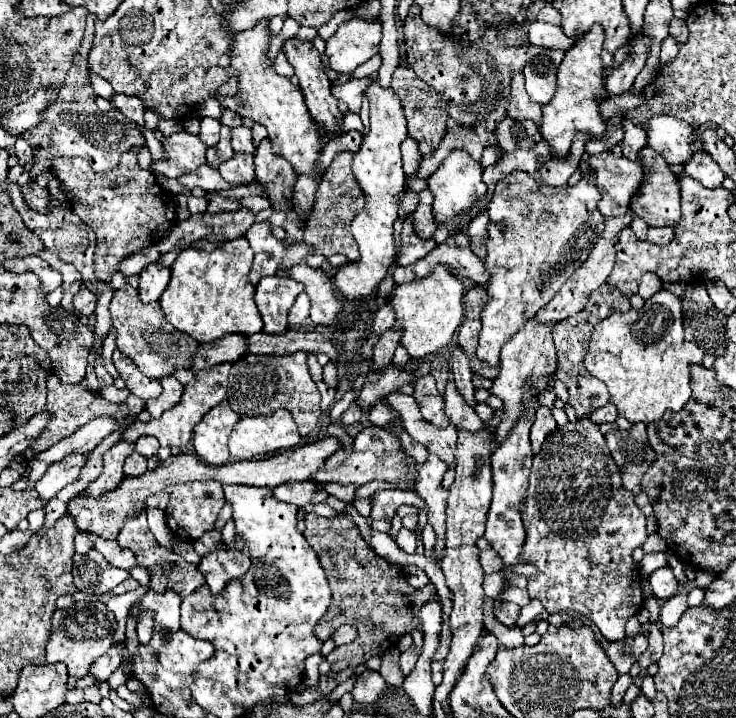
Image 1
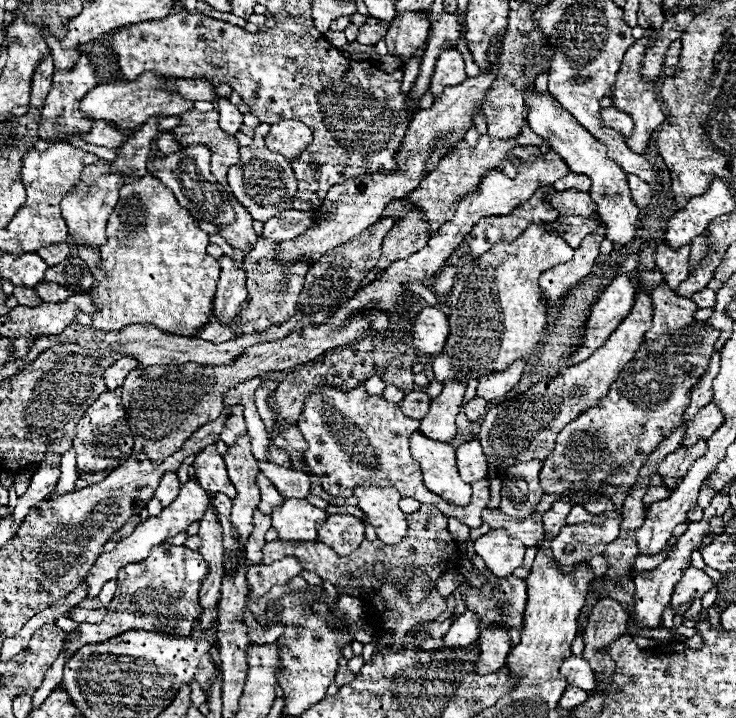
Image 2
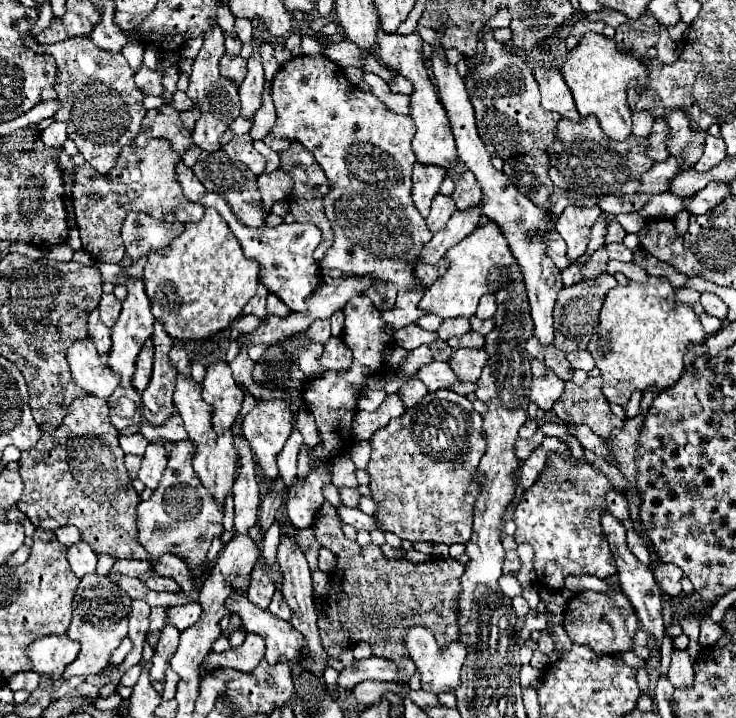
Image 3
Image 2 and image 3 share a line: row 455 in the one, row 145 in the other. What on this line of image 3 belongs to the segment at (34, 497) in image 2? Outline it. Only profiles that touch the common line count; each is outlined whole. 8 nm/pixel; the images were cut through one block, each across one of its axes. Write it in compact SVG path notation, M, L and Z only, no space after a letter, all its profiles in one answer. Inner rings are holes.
M52 122L46 130L42 130L40 138L46 146L62 146L68 140L68 132L66 132L66 122Z

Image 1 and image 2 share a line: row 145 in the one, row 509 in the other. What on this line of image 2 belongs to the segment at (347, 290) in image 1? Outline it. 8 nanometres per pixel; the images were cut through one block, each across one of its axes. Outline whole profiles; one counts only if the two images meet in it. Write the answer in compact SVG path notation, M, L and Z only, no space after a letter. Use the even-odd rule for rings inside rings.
M356 486L354 496L360 498L358 506L368 516L368 524L374 526L378 538L384 544L398 544L406 536L406 514L398 508L400 494L394 486Z

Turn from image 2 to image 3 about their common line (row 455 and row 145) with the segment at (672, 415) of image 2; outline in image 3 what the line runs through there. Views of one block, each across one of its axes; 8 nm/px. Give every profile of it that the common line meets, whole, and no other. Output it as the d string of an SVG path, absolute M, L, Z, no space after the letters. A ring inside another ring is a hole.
M592 116L582 118L580 122L562 118L562 122L558 124L558 136L546 150L552 162L550 178L560 190L572 190L588 196L634 194L640 188L640 176L654 164L654 160L646 154L648 144L648 138L640 136L628 136L628 140L624 142L608 138Z

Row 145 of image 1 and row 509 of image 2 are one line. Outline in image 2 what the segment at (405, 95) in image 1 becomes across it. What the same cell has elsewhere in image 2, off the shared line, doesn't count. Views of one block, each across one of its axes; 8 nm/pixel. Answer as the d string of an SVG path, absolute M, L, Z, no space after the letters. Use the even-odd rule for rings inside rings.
M422 504L420 510L408 514L408 532L400 544L384 544L380 540L370 542L364 538L356 552L352 552L350 556L338 556L336 552L332 552L328 546L320 542L292 544L284 540L274 540L262 546L262 554L264 554L264 564L272 564L272 560L280 560L284 556L296 556L306 570L318 574L322 580L330 582L336 588L356 588L360 592L364 588L366 620L374 626L378 638L384 634L392 634L392 644L378 646L376 652L382 652L386 648L398 650L402 638L414 624L418 624L420 620L436 620L442 612L446 612L446 600L436 592L436 578L455 568L460 559L458 542L452 540L448 532L448 518L432 504ZM376 562L380 562L386 570L382 580L374 576ZM412 568L414 570L420 568L432 580L432 590L426 594L428 598L424 598L416 606L408 602L408 594L402 590L412 578Z

